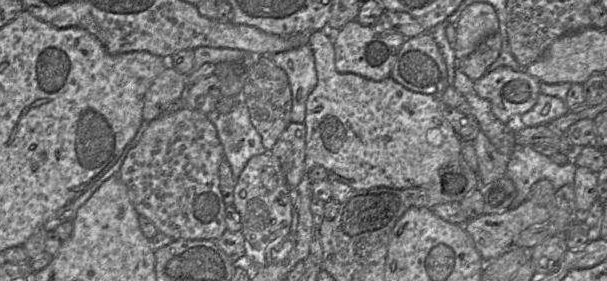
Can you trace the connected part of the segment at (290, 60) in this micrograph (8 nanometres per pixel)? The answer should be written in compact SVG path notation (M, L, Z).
M306 44L288 51L263 56L269 56L274 64L286 73L292 93L292 108L290 119L292 122L303 123L305 120L306 100L311 91L317 85L317 73L311 47L309 44Z

